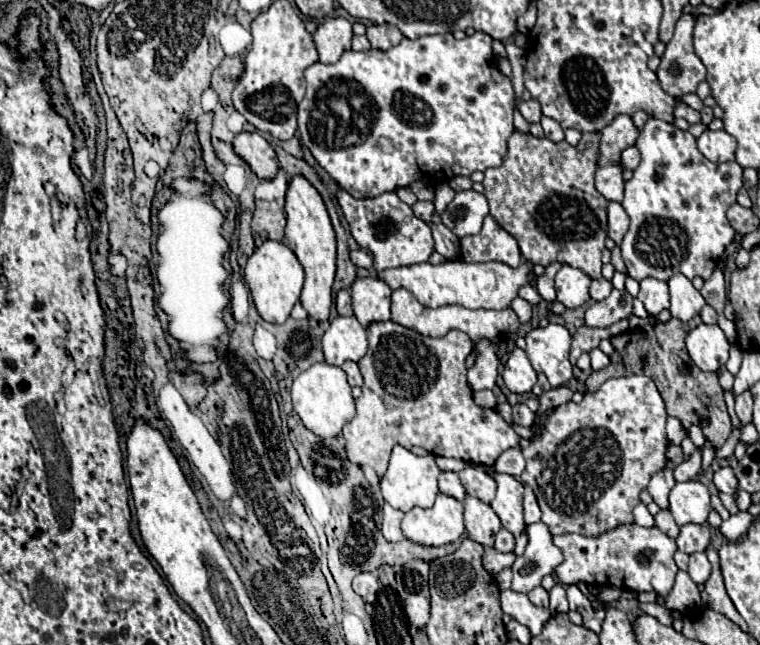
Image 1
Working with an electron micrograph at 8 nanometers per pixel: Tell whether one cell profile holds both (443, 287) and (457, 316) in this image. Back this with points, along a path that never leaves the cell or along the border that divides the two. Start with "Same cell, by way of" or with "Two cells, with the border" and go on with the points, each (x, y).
Two cells, with the border (404, 288), (410, 290), (413, 296), (427, 308), (437, 309), (448, 305), (459, 305), (470, 309), (484, 308), (497, 311)

